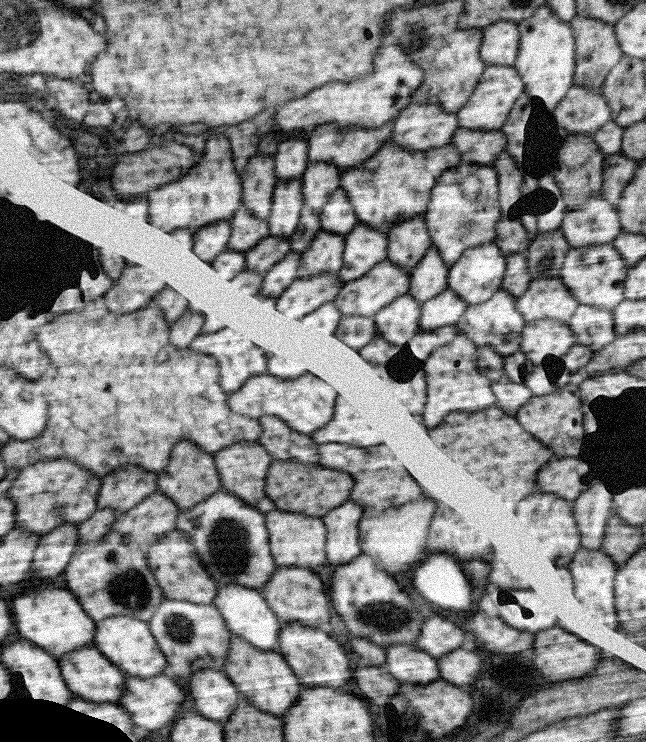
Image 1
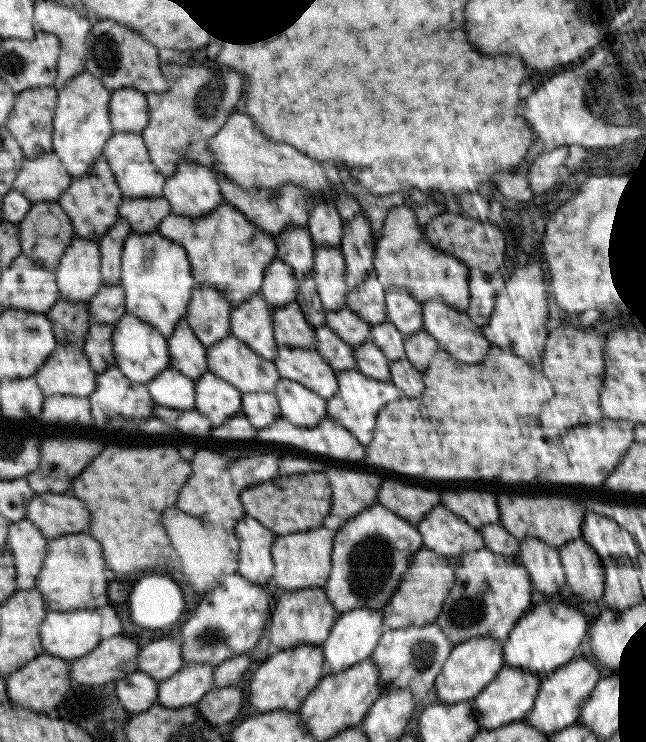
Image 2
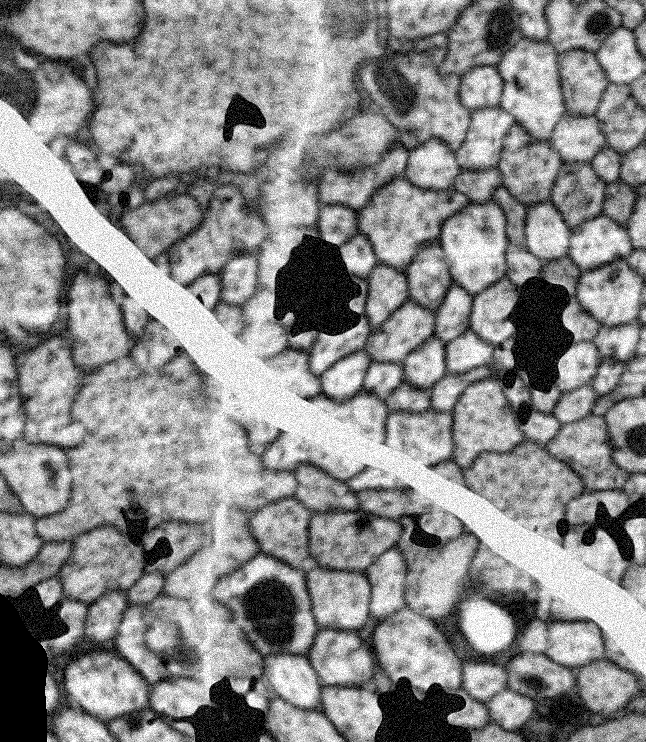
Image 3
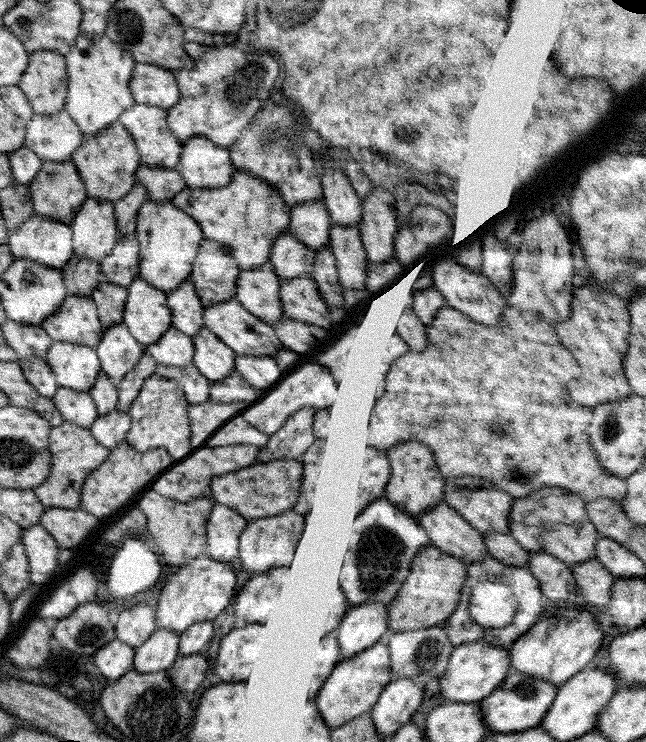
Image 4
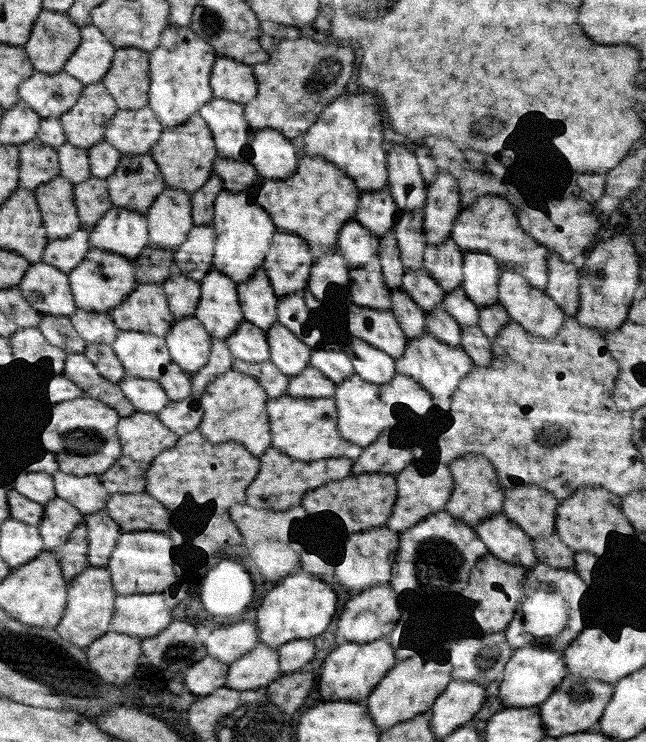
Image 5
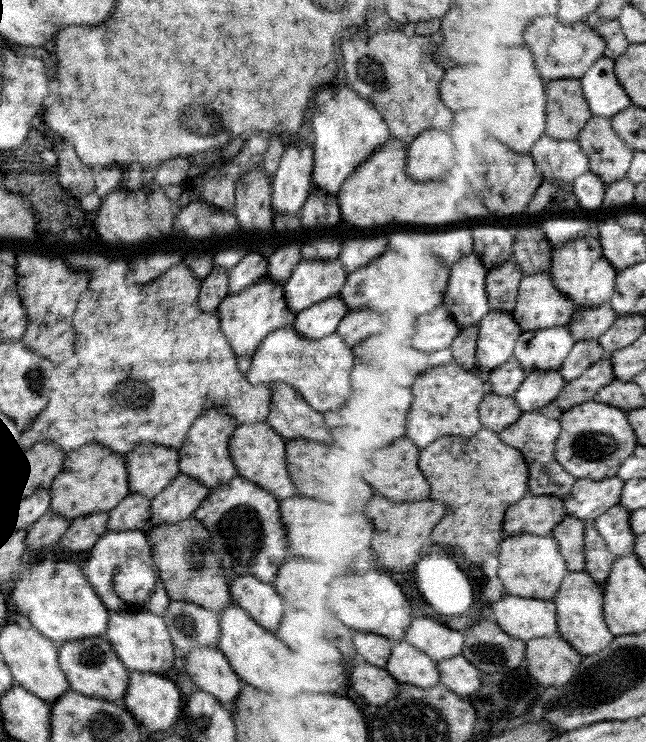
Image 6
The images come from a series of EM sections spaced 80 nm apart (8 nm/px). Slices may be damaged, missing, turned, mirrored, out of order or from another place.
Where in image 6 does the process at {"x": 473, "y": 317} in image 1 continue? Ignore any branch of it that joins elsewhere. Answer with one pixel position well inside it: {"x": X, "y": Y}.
{"x": 496, "y": 333}

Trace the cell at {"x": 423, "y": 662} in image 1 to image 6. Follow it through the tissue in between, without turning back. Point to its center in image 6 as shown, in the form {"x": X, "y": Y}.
{"x": 406, "y": 664}

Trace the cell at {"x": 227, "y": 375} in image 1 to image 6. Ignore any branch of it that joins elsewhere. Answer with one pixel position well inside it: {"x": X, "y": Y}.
{"x": 244, "y": 319}

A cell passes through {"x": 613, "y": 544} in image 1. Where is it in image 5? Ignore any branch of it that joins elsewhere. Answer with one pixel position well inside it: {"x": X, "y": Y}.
{"x": 73, "y": 556}

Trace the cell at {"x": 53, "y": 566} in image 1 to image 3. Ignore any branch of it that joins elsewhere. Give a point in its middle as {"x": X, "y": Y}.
{"x": 104, "y": 615}

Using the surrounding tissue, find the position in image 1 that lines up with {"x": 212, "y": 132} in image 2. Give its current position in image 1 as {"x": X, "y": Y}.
{"x": 409, "y": 66}

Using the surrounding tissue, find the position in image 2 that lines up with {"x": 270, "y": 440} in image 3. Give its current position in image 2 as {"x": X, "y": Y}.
{"x": 354, "y": 427}

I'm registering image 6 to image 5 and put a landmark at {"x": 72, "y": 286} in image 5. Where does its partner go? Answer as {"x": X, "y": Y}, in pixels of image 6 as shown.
{"x": 613, "y": 288}

